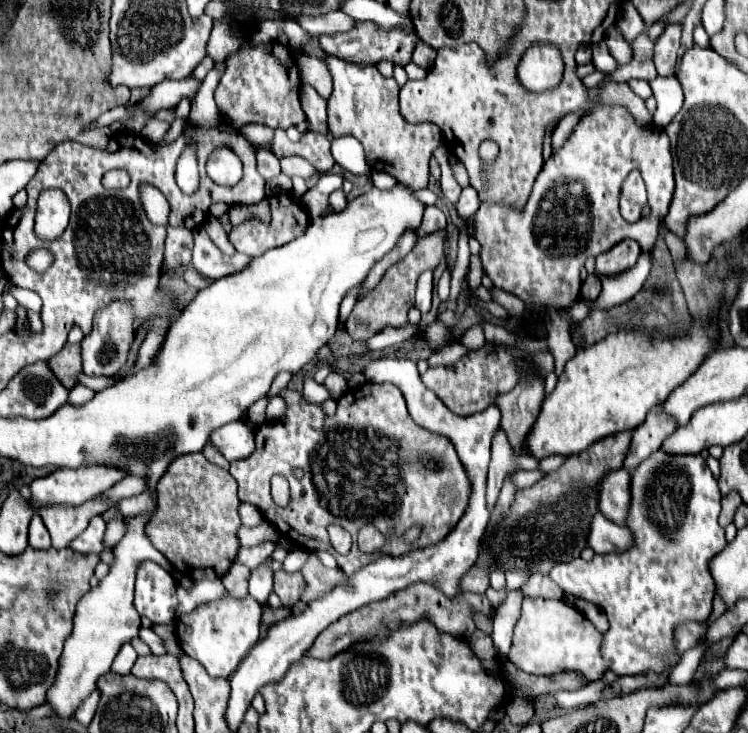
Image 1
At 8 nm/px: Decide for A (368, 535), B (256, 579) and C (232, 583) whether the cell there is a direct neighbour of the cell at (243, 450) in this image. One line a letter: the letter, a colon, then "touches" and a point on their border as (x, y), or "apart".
A: apart
B: apart
C: apart

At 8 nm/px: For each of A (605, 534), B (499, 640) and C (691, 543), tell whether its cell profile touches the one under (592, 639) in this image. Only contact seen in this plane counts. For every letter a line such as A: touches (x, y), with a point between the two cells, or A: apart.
A: apart
B: touches (515, 626)
C: touches (601, 655)

